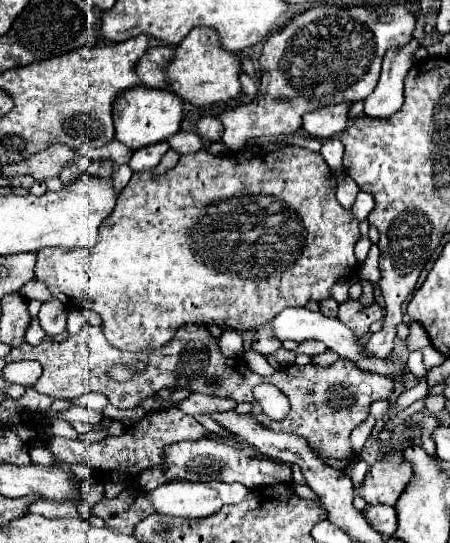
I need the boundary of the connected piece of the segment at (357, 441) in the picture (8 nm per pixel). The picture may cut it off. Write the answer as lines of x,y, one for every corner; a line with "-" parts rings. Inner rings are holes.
372,415
368,416
368,419
364,421
364,423
360,424
356,427
351,433
351,442
352,442
352,449
354,449
354,453
358,455
360,451
362,451
362,447
366,443
371,431
376,423
376,420

